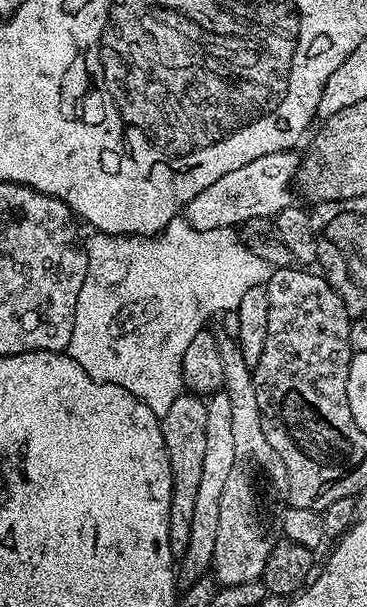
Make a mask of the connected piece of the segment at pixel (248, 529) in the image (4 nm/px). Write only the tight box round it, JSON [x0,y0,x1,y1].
[211,335,289,587]

